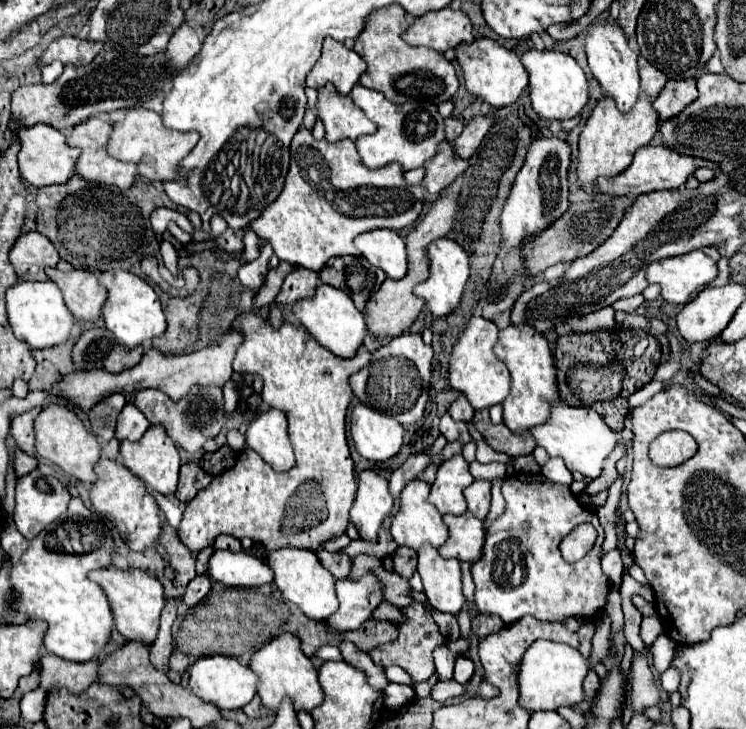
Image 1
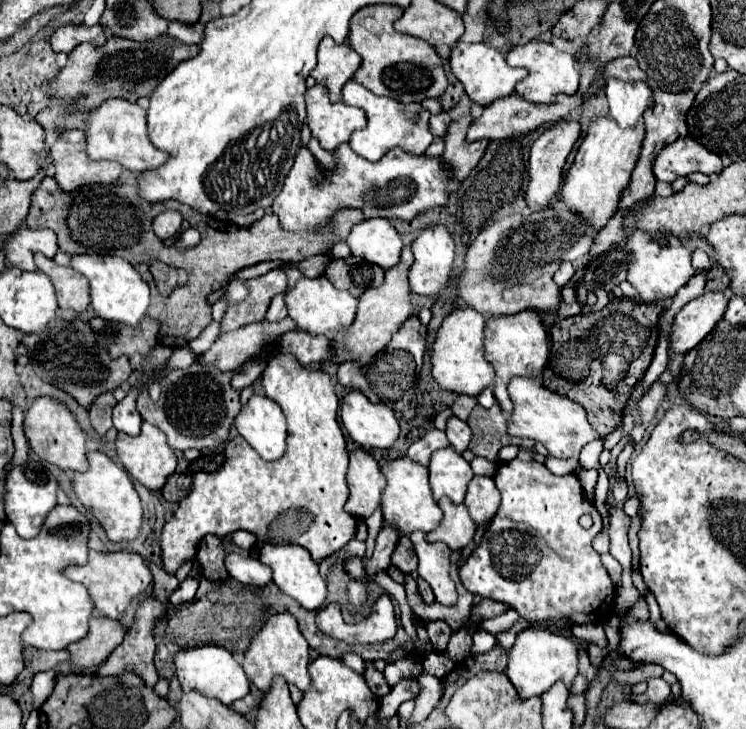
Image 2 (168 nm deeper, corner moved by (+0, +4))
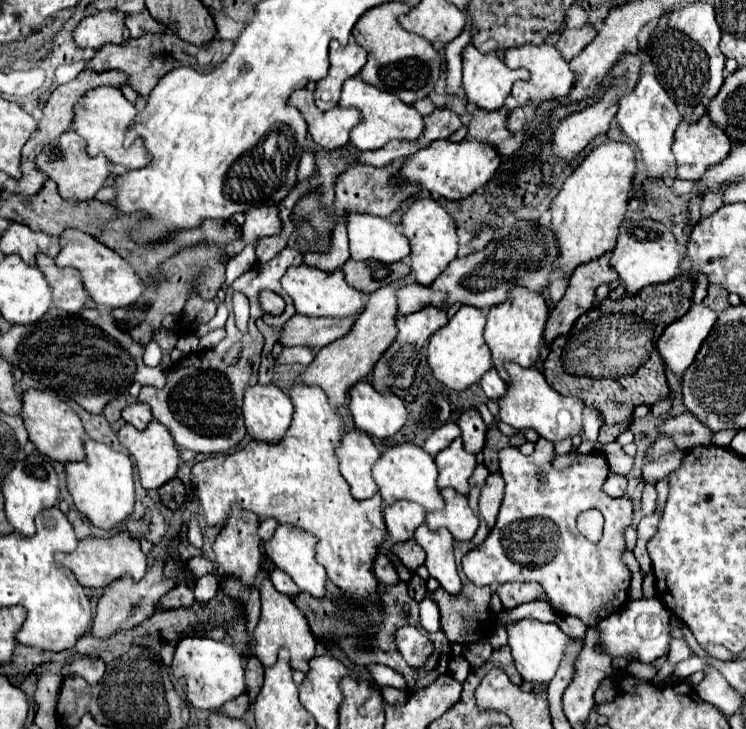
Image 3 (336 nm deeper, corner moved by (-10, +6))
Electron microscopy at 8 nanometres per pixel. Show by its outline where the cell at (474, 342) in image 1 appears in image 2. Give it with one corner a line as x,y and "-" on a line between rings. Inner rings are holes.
472,307
454,309
442,321
432,353
432,375
442,389
478,397
486,387
494,383
494,367
484,357
484,327
486,317
482,317

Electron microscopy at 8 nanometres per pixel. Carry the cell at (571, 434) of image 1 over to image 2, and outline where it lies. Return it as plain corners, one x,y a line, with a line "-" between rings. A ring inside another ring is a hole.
524,377
512,379
510,397
514,401
514,411
508,419
510,435
538,441
554,457
580,455
580,451
586,443
598,439
596,429
590,425
590,421
586,417
586,409
580,403
570,401
568,397
562,397
562,395
546,389
538,379
524,379

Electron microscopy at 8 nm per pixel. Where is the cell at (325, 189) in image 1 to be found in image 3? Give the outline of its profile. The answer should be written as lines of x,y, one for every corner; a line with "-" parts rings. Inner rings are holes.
476,139
464,141
434,141
430,147
406,157
404,169
400,169
400,179
404,181
418,181
428,191
440,193
446,199
464,199
474,191
482,189
498,171
502,157
498,155
496,147
490,143
482,143

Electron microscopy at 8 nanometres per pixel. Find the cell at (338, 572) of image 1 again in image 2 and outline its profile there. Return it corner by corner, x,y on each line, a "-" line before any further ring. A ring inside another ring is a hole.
348,557
348,559
344,561
344,571
346,571
350,577
354,577
354,579
364,577
364,575
362,575
362,573
364,573
362,559
360,559
360,557

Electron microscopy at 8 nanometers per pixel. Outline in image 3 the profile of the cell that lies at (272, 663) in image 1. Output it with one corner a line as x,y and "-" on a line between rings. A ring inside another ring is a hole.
264,579
262,585
258,587
258,591
260,591
260,599
262,599
262,615
254,629
254,655
262,661
264,667
268,667
268,665
276,663
278,649
284,647
290,651
292,669
306,673
308,661
314,657
314,651
316,651
316,639
312,637
306,617
302,615
302,611
296,607
296,603
288,595
282,595
274,589
270,579

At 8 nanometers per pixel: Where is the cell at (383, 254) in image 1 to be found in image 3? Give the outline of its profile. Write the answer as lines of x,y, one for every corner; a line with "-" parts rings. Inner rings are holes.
352,213
346,227
352,259
376,259
384,263
396,263
410,255
408,239
388,219

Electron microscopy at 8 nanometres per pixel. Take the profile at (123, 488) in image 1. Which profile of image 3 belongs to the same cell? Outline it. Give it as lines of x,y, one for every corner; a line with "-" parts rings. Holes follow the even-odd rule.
94,439
84,441
86,457
76,463
66,463
66,487
74,499
74,505
80,513
88,517
88,521
102,529
112,529
120,525
134,507
134,475
132,461
128,455
110,449
104,443

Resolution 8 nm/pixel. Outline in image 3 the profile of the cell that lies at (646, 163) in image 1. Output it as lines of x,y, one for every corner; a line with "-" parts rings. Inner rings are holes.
708,115
694,123
680,123
674,133
672,153
678,163
678,177
698,181
710,165
720,163
730,153
728,135
716,129

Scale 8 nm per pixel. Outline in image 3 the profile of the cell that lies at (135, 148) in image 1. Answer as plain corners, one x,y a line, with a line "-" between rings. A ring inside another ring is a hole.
96,87
92,89
92,93
86,93
74,109
74,131
86,141
86,153
96,157
96,155
104,155
108,157
112,163
124,165
126,169
140,169
146,167
150,163
150,153
148,149
140,143
140,139
130,147
124,149
122,141
124,141
124,133
130,125
130,121
136,117
136,107
122,95
120,89
116,87

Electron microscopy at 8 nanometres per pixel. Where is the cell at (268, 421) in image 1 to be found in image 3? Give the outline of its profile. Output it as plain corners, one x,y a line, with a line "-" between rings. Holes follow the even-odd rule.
248,385
244,391
244,421
256,441
278,441
290,427
294,405
276,385

